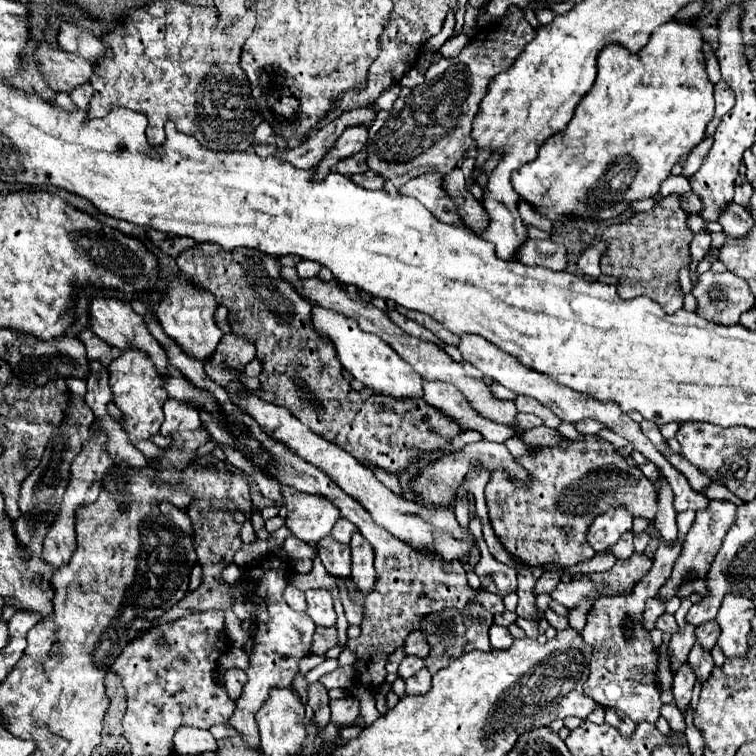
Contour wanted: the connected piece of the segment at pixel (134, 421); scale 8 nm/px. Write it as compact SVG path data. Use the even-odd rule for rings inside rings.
M138 349L124 351L108 365L108 369L110 369L110 389L114 393L114 403L124 413L124 419L120 423L128 435L128 441L132 443L136 439L150 439L160 431L160 425L164 421L162 405L168 399L168 393L162 387L164 379L160 371L154 367L152 359Z

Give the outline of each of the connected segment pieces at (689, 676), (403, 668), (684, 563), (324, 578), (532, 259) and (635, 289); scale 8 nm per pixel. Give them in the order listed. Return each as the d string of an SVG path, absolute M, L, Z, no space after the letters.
M682 665L678 669L678 673L674 675L674 683L672 683L672 693L676 697L676 703L678 703L678 709L684 713L688 703L690 703L690 697L692 697L692 687L696 683L696 675L692 671L690 665Z
M410 655L410 657L404 657L404 661L400 663L398 673L402 675L402 679L408 679L408 677L410 677L410 675L414 675L416 671L420 671L422 667L424 667L424 659Z
M710 501L708 503L708 509L702 509L702 511L696 511L696 519L690 527L690 531L686 533L686 541L684 541L684 547L682 547L682 553L674 565L674 571L670 575L670 579L660 587L660 597L664 601L672 599L674 593L678 591L678 587L682 585L682 581L686 579L686 575L694 575L694 577L704 577L710 563L714 561L716 553L718 553L718 547L722 545L724 541L724 535L728 533L728 529L734 525L734 519L736 519L736 503L732 501Z
M319 557L313 560L313 567L310 573L306 573L306 575L294 573L294 575L290 577L290 583L292 583L294 587L298 587L300 591L318 589L318 587L322 587L322 589L334 589L334 587L336 587L336 581L338 581L336 577L332 577L332 575L328 575L328 573L324 571Z
M526 239L516 251L516 259L524 265L542 265L552 271L562 271L568 265L566 247L552 239Z
M670 195L654 205L646 213L636 213L630 221L612 225L602 233L602 239L608 243L606 253L600 259L604 275L614 275L620 279L618 293L624 299L646 295L660 303L666 313L682 309L684 295L678 283L678 271L682 265L688 265L690 243L694 233L686 227L686 213L680 209L678 195Z

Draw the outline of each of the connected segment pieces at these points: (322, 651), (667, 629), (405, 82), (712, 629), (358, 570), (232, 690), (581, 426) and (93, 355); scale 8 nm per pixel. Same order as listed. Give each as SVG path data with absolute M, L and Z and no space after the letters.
M316 627L310 653L312 653L312 655L326 655L326 651L328 651L330 647L334 647L336 643L338 643L336 627Z
M664 613L664 615L660 615L658 621L656 621L656 627L662 629L664 633L676 633L676 631L678 631L678 625L676 625L676 619L674 619L672 613Z
M416 68L410 69L401 79L400 84L408 88L414 88L424 83L424 74L420 73Z
M716 621L704 623L702 627L696 629L696 639L702 643L704 649L712 649L716 645L716 641L718 641L718 635L720 635L720 629L718 629Z
M354 531L350 539L350 547L352 547L352 583L362 595L366 595L366 591L374 587L374 579L376 579L374 549L366 541L366 537L358 531Z
M228 669L224 673L224 687L232 699L238 699L244 685L246 685L246 673L242 669Z
M582 419L582 421L576 425L576 429L578 429L582 435L588 435L588 433L598 433L600 429L604 429L604 425L602 425L600 421L596 421L596 419Z
M82 329L80 333L80 341L86 345L89 360L100 360L104 363L112 361L112 349L90 329Z

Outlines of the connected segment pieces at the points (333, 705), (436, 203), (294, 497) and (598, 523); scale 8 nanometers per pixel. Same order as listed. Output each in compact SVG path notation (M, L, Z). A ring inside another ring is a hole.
M354 697L332 699L330 701L330 709L332 709L332 721L334 723L350 725L360 715L360 701L354 699Z
M420 175L410 179L400 187L402 195L418 199L436 219L446 225L458 225L458 217L454 215L454 199L450 199L442 191L442 175Z
M281 485L281 492L288 507L286 525L304 543L322 539L340 519L340 511L322 495L306 495L286 485Z
M610 507L606 513L598 515L588 529L588 543L594 547L596 553L602 553L608 545L616 543L622 533L632 531L632 513L624 507Z

